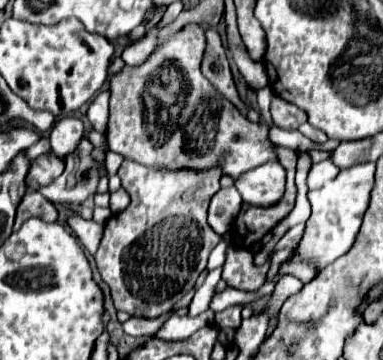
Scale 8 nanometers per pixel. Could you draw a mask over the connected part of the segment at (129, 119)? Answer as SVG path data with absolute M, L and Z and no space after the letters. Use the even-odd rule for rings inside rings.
M186 24L182 30L170 34L164 44L160 44L152 56L142 66L124 66L112 80L110 80L110 120L108 120L108 146L110 150L122 154L124 158L130 158L134 162L140 162L144 166L166 166L166 168L212 168L220 162L224 174L230 174L232 178L238 178L240 174L258 168L266 162L274 162L276 156L276 144L270 142L268 132L272 128L270 118L270 102L274 98L274 92L270 88L258 90L258 104L262 110L260 122L250 122L246 116L234 108L232 102L228 102L204 76L200 74L200 62L204 54L206 38L200 24ZM220 154L226 158L220 160Z

